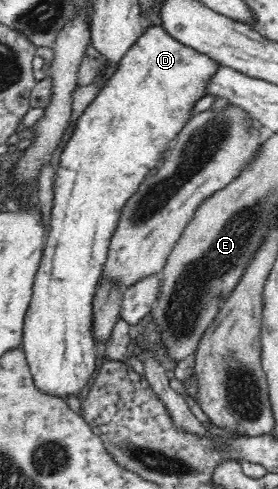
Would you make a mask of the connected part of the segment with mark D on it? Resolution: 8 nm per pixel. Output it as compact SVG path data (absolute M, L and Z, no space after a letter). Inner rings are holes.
M162 25L154 26L130 48L109 78L110 82L78 118L73 136L64 146L53 182L53 209L46 248L33 282L33 296L23 324L22 347L27 363L36 386L45 394L55 394L65 399L68 394L76 394L87 386L96 372L96 346L90 314L118 216L148 172L159 167L166 148L172 146L178 133L190 120L194 104L205 97L203 93L211 80L210 74L214 74L218 66L208 56L183 46L169 36Z

